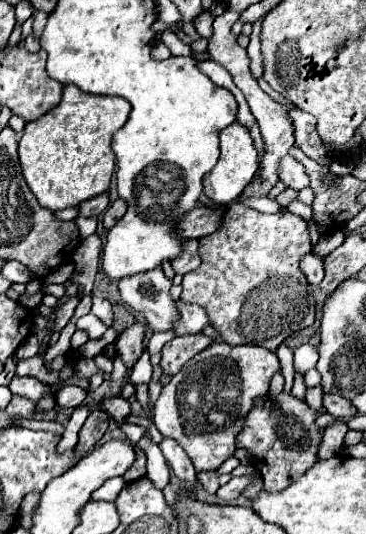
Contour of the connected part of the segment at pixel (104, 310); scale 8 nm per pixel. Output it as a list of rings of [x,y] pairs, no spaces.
[[[93,295],[91,312],[101,319],[107,327],[110,327],[113,324],[114,314],[112,312],[111,303],[104,304],[104,300]]]

